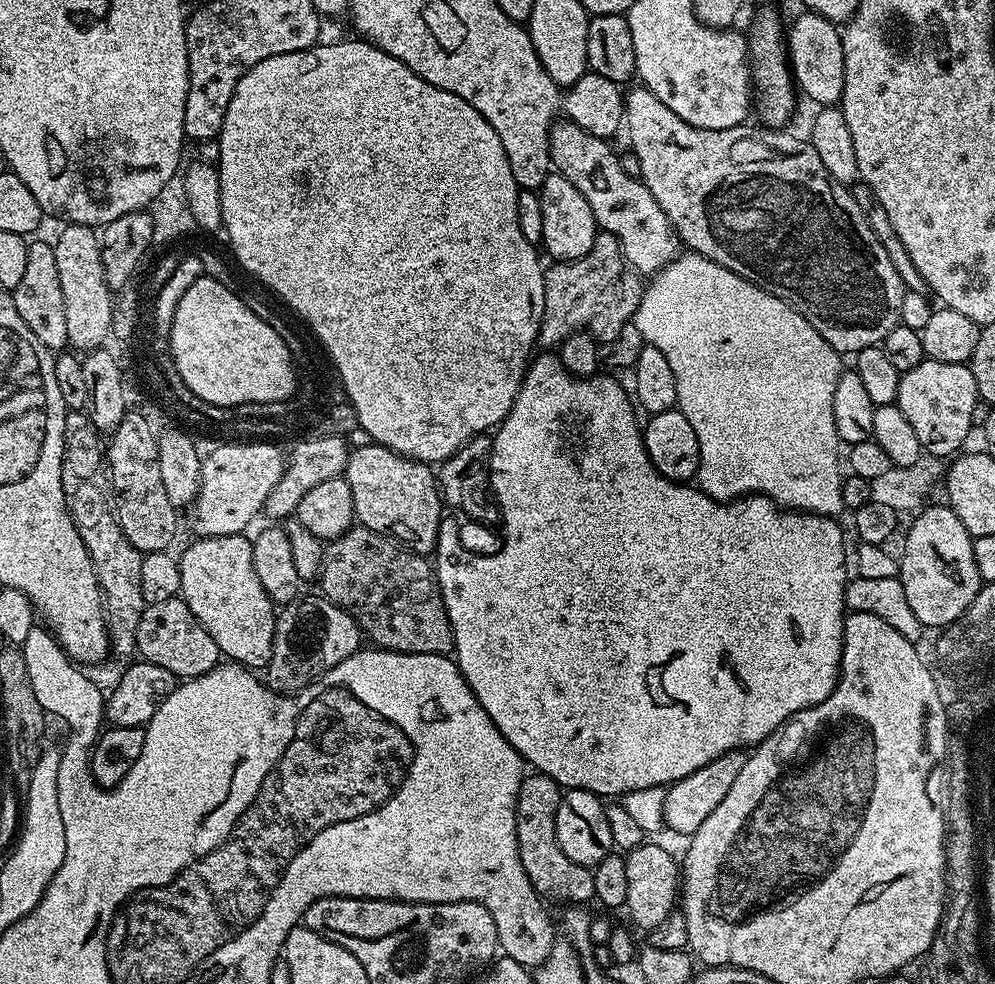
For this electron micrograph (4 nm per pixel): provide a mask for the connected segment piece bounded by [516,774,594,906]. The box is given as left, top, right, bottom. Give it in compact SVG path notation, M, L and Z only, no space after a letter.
M539 774L525 775L523 782L520 783L516 799L518 854L522 858L522 870L526 870L526 878L530 878L534 890L541 898L548 902L557 900L560 906L584 906L588 904L587 900L591 901L594 897L594 878L591 868L584 868L578 862L570 862L570 858L566 858L566 854L562 854L562 846L558 846L556 815L561 795L562 789L554 782L554 778Z

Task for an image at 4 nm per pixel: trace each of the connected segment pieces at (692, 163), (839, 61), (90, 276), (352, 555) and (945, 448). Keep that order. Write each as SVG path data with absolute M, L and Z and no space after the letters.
M643 86L635 87L629 87L624 96L622 124L626 132L628 128L628 140L632 143L629 144L630 151L642 165L640 179L643 180L646 190L654 194L654 202L662 206L662 214L666 214L666 218L671 222L681 245L699 256L705 256L726 266L726 270L782 298L782 302L798 310L798 314L802 314L802 318L806 318L806 322L810 322L810 326L814 326L814 330L818 330L818 334L822 334L822 338L826 338L826 342L830 342L830 346L834 346L838 353L855 354L867 348L883 345L886 334L890 334L890 330L894 330L894 326L900 323L902 298L906 289L902 278L898 278L898 270L894 270L894 262L890 262L890 254L886 254L886 250L882 250L882 242L874 238L874 230L870 230L858 202L854 202L851 191L838 183L830 174L830 170L826 170L826 166L822 166L818 150L814 150L814 146L803 135L793 134L791 131L784 132L788 130L775 130L770 126L757 126L755 123L752 125L752 122L745 122L726 130L702 130L698 126L690 126L690 122L682 122L682 118L678 118L678 114L674 114L670 106L658 102L658 98L654 98L651 90Z
M804 10L801 13L786 30L788 62L792 69L793 81L797 89L803 95L809 96L816 105L839 105L846 74L841 29L816 12Z
M65 223L61 228L52 249L58 262L58 279L62 281L62 302L66 302L67 347L87 354L103 349L113 335L114 294L104 277L99 235L87 224Z
M353 526L337 540L327 541L319 584L324 599L356 619L361 633L377 648L443 656L456 647L435 567L428 556L420 556L391 536Z
M926 358L914 366L914 370L901 375L896 404L902 414L906 414L914 434L918 434L921 449L927 455L952 458L965 447L963 444L967 442L968 435L973 435L971 415L977 399L974 374L968 364Z

